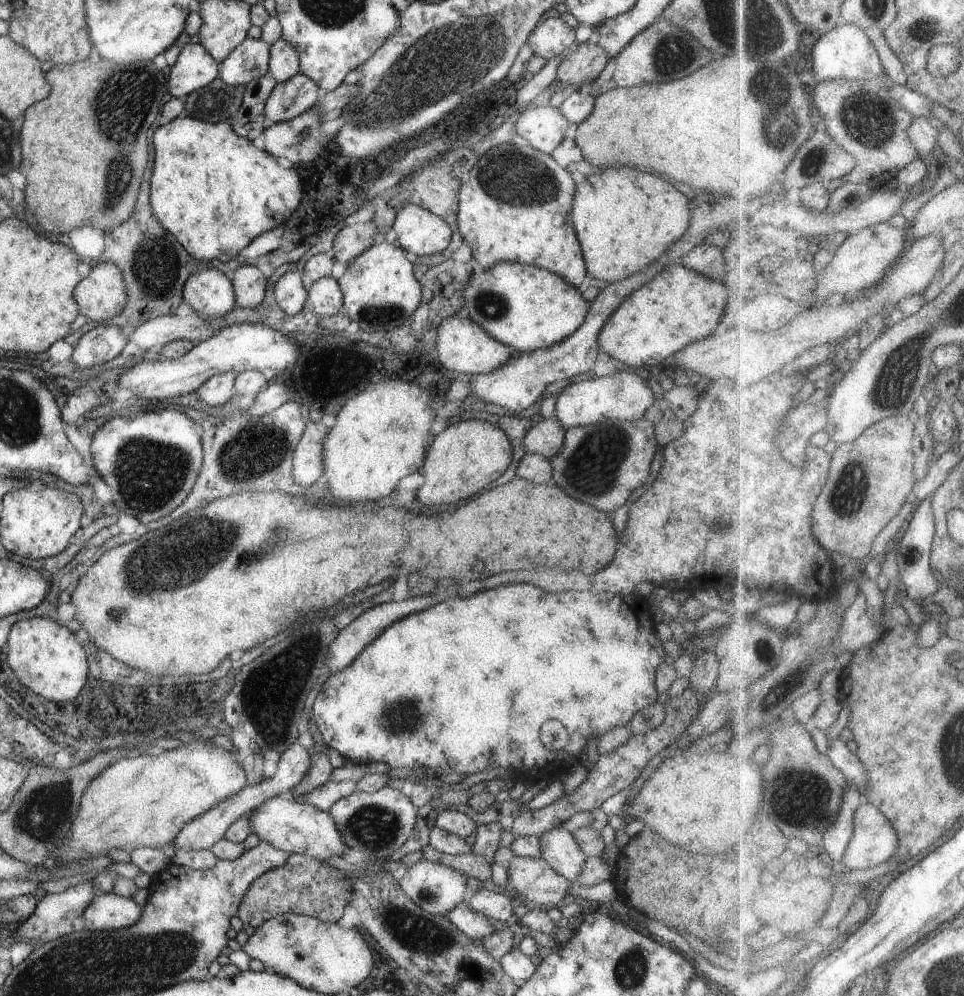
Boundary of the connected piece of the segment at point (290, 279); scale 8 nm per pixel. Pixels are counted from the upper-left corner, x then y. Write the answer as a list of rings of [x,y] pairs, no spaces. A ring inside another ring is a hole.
[[[302,271],[298,274],[283,274],[274,285],[274,296],[286,314],[296,314],[306,304],[307,292],[302,285]]]

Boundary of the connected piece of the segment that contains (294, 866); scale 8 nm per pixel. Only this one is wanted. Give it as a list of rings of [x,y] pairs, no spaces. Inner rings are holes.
[[[292,853],[282,866],[261,874],[252,882],[239,904],[236,916],[245,927],[254,928],[269,918],[286,913],[308,915],[325,923],[336,923],[342,918],[344,907],[351,900],[350,890],[353,881],[346,873],[338,884],[334,884],[330,872],[335,868],[335,864],[331,862]]]

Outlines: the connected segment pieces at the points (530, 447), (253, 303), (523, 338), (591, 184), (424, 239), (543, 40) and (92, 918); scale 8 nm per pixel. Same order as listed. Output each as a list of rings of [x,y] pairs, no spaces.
[[[554,416],[535,420],[521,440],[526,453],[536,453],[550,460],[558,455],[565,442],[565,428]]]
[[[240,266],[230,276],[235,294],[235,306],[256,308],[264,300],[267,278],[255,266]]]
[[[499,262],[491,269],[476,270],[463,292],[467,316],[479,324],[492,338],[518,352],[545,349],[568,338],[584,321],[591,305],[577,287],[552,271],[524,263]]]
[[[606,167],[576,185],[571,221],[587,274],[613,283],[654,262],[689,227],[689,199],[669,181],[636,167]]]
[[[407,204],[395,216],[395,243],[416,256],[442,252],[452,242],[452,229],[444,219],[424,207]]]
[[[561,18],[542,21],[531,32],[526,43],[534,55],[551,59],[573,47],[574,42],[575,30]]]
[[[114,893],[96,895],[81,914],[83,926],[90,932],[128,928],[140,918],[142,907],[132,898]]]

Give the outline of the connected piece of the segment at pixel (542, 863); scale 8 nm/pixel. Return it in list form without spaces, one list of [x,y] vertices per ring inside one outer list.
[[[515,855],[507,866],[508,885],[514,887],[524,903],[540,908],[558,906],[566,898],[574,883],[558,874],[542,857]]]

